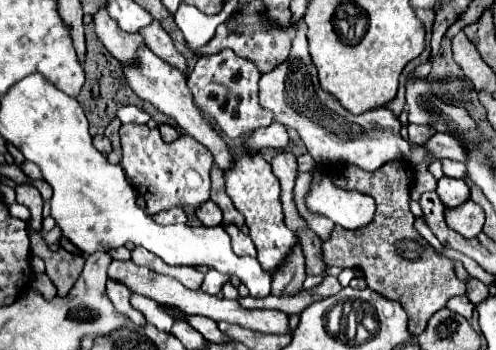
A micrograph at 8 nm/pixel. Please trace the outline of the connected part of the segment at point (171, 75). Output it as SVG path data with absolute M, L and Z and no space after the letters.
M140 47L140 49L138 49L138 63L134 63L134 65L124 65L124 77L128 79L132 91L134 91L140 99L150 101L158 111L162 111L162 113L166 113L168 117L172 117L174 121L178 121L178 127L180 127L186 135L190 135L190 137L194 137L196 141L200 141L202 145L206 145L206 147L212 151L214 163L216 163L220 169L228 171L228 169L232 167L234 157L232 157L232 153L230 153L226 141L214 131L214 127L212 127L210 121L204 117L204 113L198 111L198 105L194 103L194 97L192 97L192 93L190 93L190 87L186 85L186 77L184 77L176 67L170 67L166 61L158 59L150 49Z

